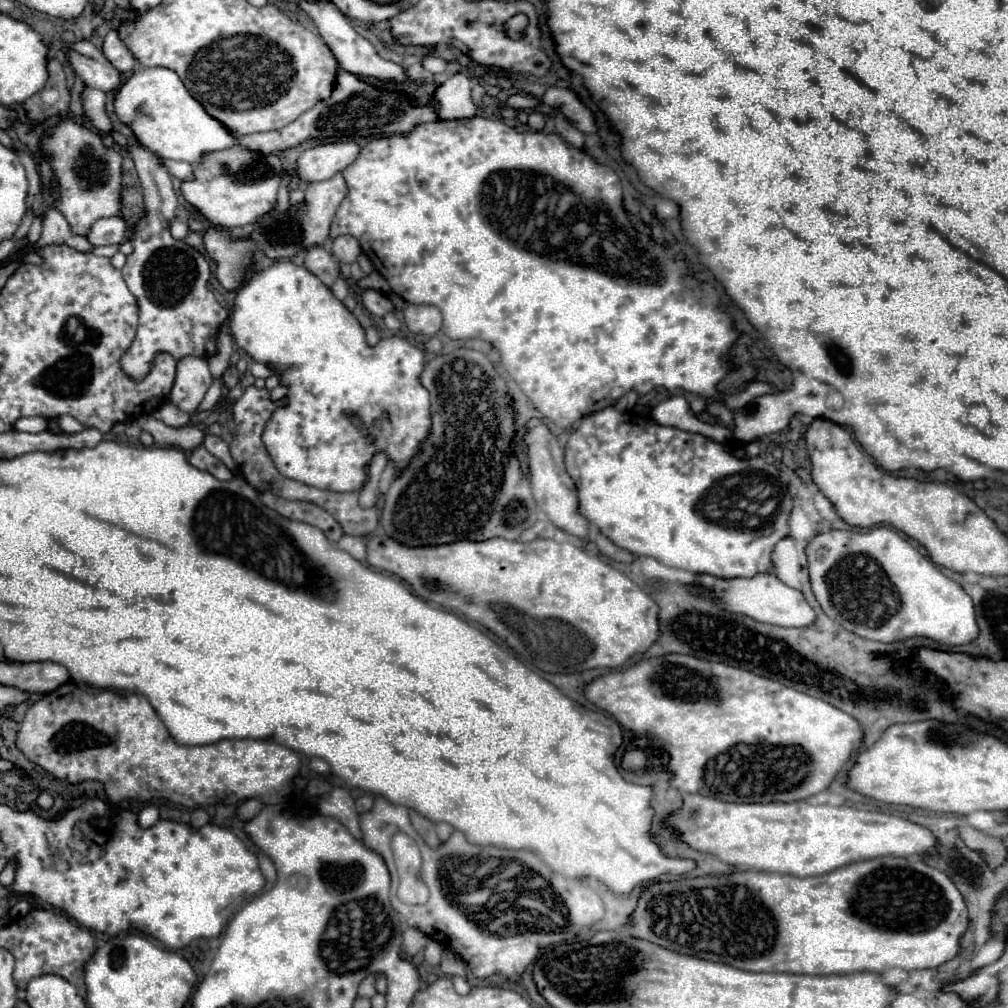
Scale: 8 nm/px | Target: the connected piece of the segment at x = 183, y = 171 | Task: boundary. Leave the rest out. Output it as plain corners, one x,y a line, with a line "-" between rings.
160,160
160,162
164,162
164,166
168,166
168,172
172,174
172,176
176,176
176,178
180,178
180,180
190,180
192,178
192,166
190,164
186,164
186,162
176,162
176,160

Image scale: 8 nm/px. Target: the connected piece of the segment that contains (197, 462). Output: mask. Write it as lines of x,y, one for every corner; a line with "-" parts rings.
198,446
196,450
192,450
192,454
188,456
188,462
198,470
210,472
218,480
232,480
234,478
234,474
226,468
226,464
220,458
216,458
214,454
210,454
204,446

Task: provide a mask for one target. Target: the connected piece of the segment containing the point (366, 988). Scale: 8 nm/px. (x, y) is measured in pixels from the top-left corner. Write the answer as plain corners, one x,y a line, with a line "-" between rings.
366,976
358,988
358,998
372,998
376,994
376,988
374,988
374,976

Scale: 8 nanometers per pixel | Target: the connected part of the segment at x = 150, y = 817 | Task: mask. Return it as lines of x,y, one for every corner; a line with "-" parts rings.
146,806
146,808
142,808
140,810
140,814
138,814
138,826
140,828
149,828
157,822
160,818
160,814
158,814
158,808
156,806

